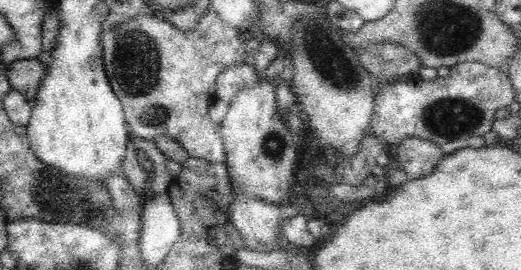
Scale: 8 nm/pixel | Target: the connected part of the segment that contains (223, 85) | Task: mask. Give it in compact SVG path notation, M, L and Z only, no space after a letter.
M245 63L236 64L216 78L216 99L229 103L239 90L254 86L258 81L259 75L254 67Z

